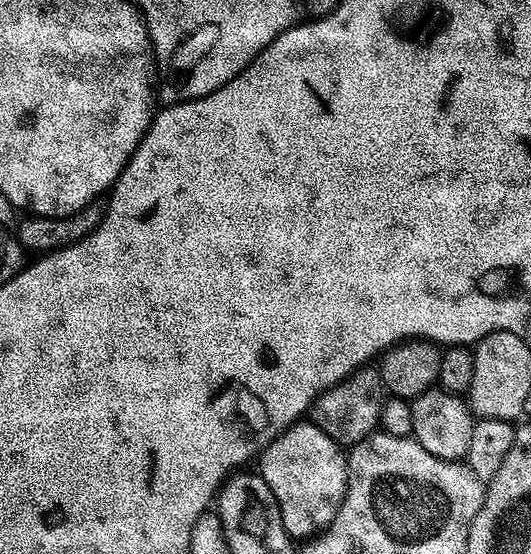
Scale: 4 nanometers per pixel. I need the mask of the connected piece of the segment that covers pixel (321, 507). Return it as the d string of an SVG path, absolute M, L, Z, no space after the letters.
M311 423L291 425L262 450L259 461L259 475L274 491L289 537L311 538L332 521L348 486L348 458L326 431Z

